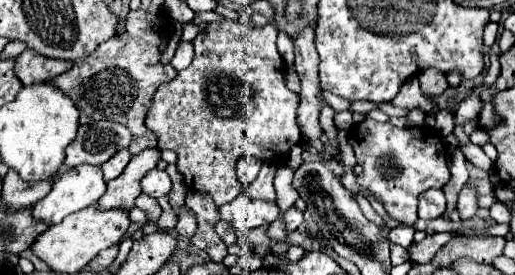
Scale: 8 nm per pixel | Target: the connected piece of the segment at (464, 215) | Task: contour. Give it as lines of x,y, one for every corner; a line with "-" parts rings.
463,187
461,193
459,193
459,201
457,201
457,211
459,211
459,217
465,221
465,219
471,219
477,211
477,195
475,195
475,189
473,187

